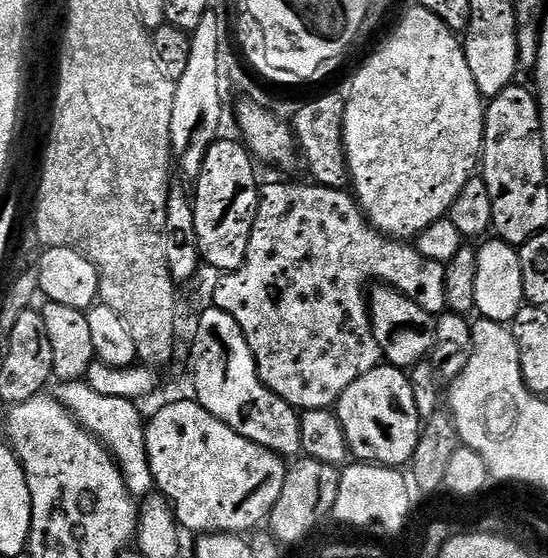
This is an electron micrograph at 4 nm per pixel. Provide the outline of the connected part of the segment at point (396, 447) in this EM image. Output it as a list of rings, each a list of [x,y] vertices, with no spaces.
[[[381,363],[366,371],[366,375],[354,379],[354,383],[342,391],[334,412],[342,423],[348,452],[357,462],[393,467],[404,467],[411,462],[414,447],[418,447],[422,420],[405,370]]]

